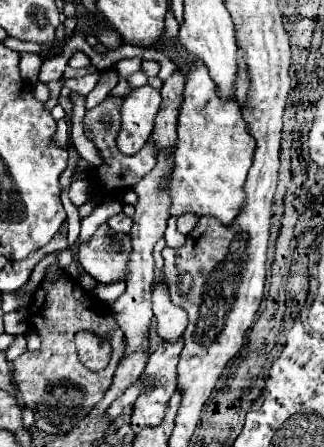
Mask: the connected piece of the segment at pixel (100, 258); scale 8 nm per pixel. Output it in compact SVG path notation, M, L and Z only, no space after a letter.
M101 225L87 243L79 245L79 265L83 267L85 273L89 273L99 283L125 281L127 273L129 273L127 263L129 263L131 251L133 251L133 245L131 245L131 237L127 233L117 233L109 225Z

